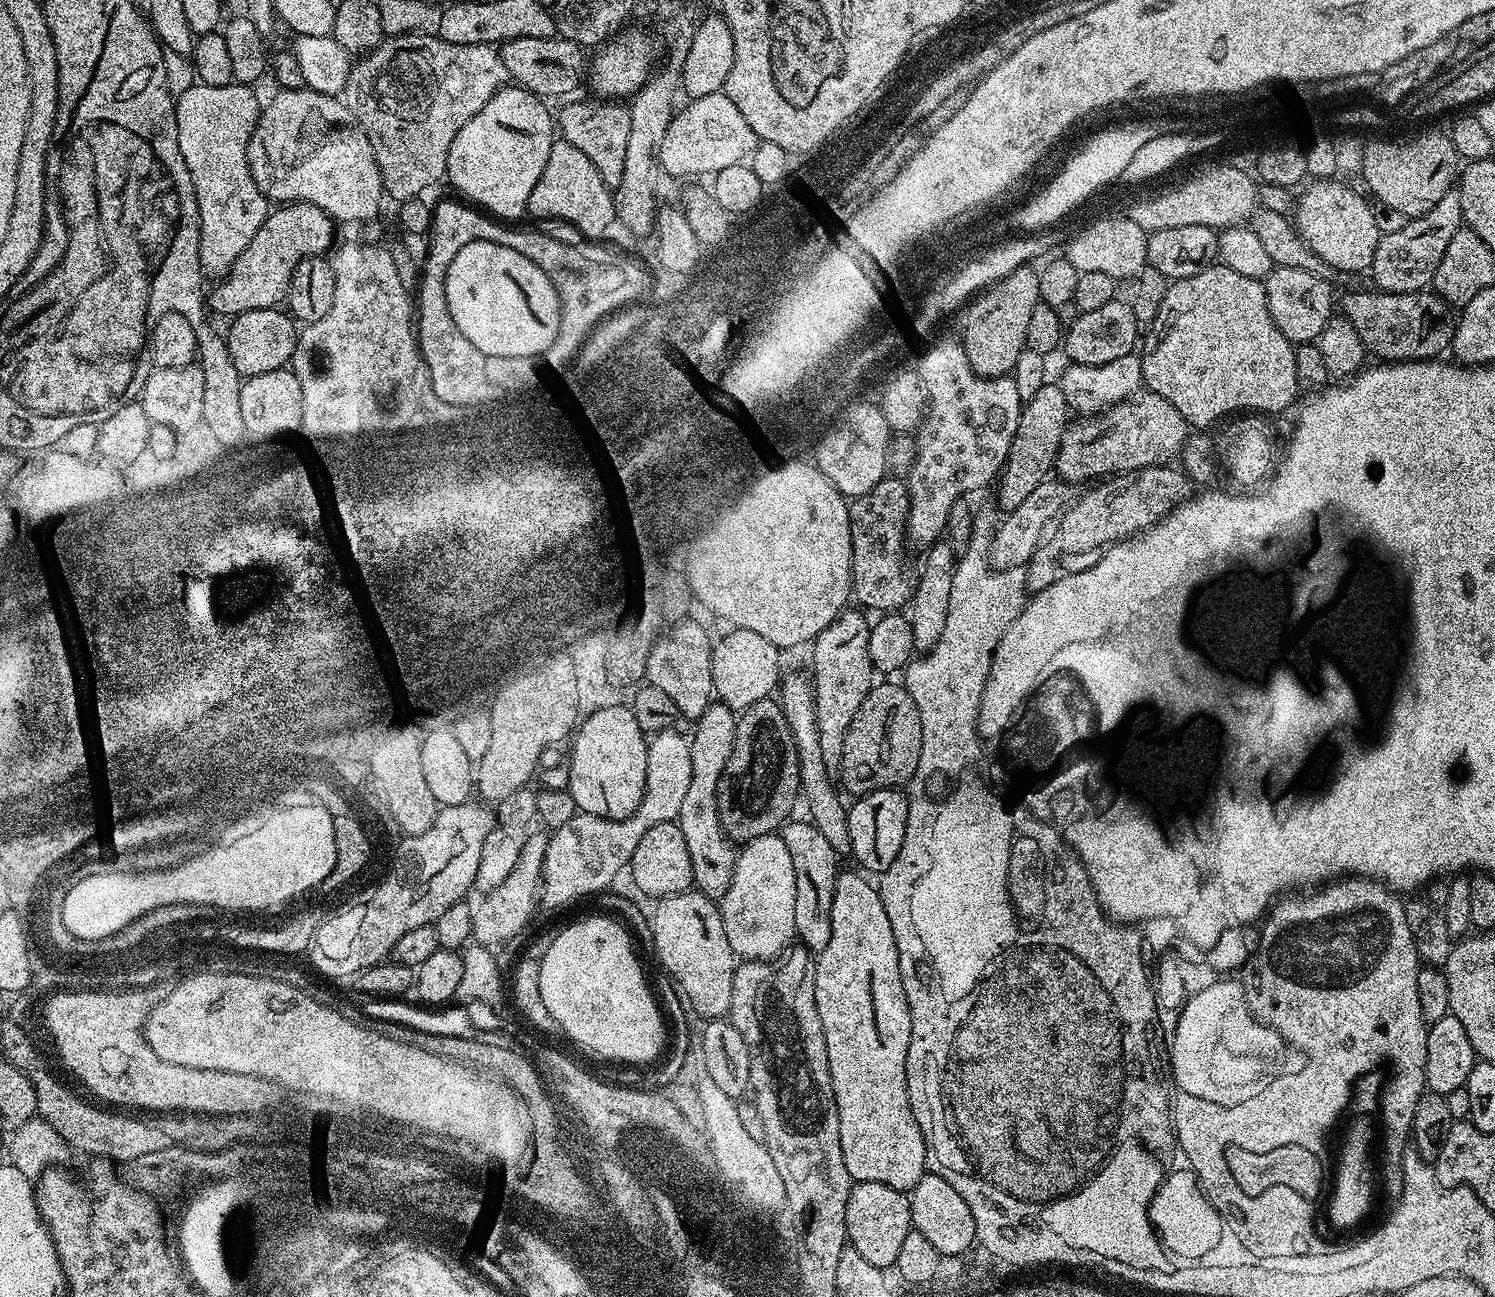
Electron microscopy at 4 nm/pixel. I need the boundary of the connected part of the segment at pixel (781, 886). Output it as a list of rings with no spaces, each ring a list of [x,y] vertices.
[[[767,832],[747,841],[739,849],[730,886],[720,897],[718,907],[722,930],[726,930],[726,942],[730,942],[737,957],[744,960],[774,960],[793,943],[796,936],[796,875],[794,861],[790,858],[790,850],[786,850],[783,835]]]

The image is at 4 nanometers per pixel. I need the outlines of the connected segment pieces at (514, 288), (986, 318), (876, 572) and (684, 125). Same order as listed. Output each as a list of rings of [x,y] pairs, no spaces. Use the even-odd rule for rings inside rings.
[[[475,240],[470,242],[470,246],[462,246],[462,250],[458,250],[458,254],[454,254],[454,258],[450,262],[450,270],[446,274],[446,302],[450,306],[450,318],[454,318],[454,326],[458,326],[458,330],[462,330],[462,334],[466,334],[466,338],[470,338],[470,342],[474,342],[477,353],[484,358],[497,356],[498,358],[510,359],[541,356],[555,342],[558,334],[560,296],[550,282],[550,278],[546,278],[546,274],[533,260],[518,254],[518,250],[510,250],[510,246],[498,246],[498,242]]]
[[[1025,266],[1007,274],[991,287],[985,288],[963,309],[964,336],[962,343],[964,353],[972,369],[980,376],[1006,376],[1018,362],[1018,354],[1022,354],[1027,345],[1026,330],[1030,326],[1030,314],[1034,314],[1034,306],[1041,303],[1038,290],[1039,271],[1035,267]]]
[[[885,478],[866,494],[857,496],[848,505],[850,514],[850,542],[852,543],[852,591],[851,595],[865,609],[877,608],[877,613],[892,614],[909,603],[914,589],[913,581],[904,580],[904,548],[908,530],[908,485],[900,478]]]
[[[719,92],[691,100],[685,105],[673,115],[666,138],[663,139],[663,144],[660,147],[660,165],[663,173],[667,175],[669,173],[672,176],[690,176],[686,178],[695,177],[692,176],[694,174],[713,176],[717,172],[721,172],[729,166],[743,163],[751,157],[758,143],[756,135],[750,130],[750,124],[745,122],[742,114],[734,106],[734,102],[730,102],[727,95]]]

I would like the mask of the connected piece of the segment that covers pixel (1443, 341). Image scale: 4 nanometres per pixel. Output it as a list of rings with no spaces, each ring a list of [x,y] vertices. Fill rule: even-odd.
[[[1435,290],[1419,292],[1348,292],[1339,297],[1338,308],[1350,326],[1358,330],[1365,353],[1376,355],[1380,362],[1431,360],[1447,353],[1456,329],[1453,309]]]

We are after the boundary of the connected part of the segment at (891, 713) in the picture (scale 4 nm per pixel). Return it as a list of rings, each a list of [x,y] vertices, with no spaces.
[[[877,683],[858,706],[850,730],[846,730],[839,783],[845,793],[853,792],[851,795],[856,798],[874,790],[900,788],[915,776],[921,751],[922,718],[914,698],[903,683]]]

